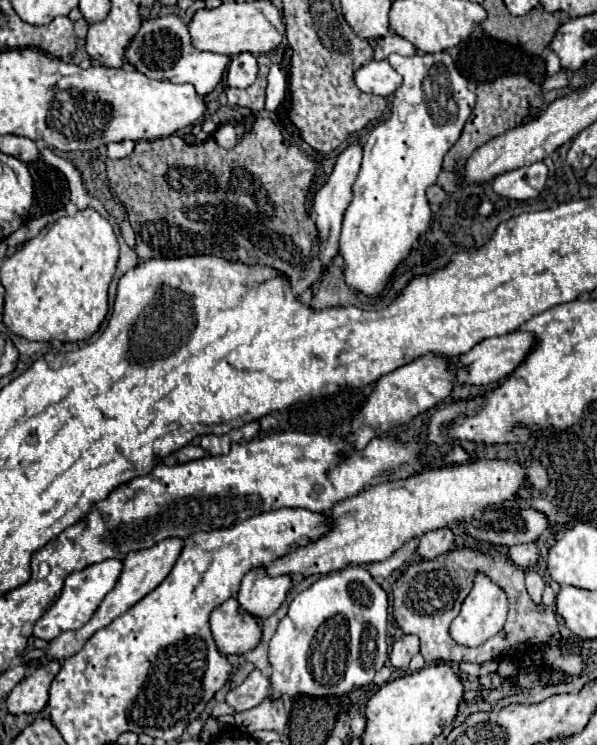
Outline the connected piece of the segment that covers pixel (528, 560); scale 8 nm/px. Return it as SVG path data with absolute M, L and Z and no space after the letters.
M524 543L524 545L516 545L516 547L510 547L508 551L508 559L522 567L522 569L528 569L536 563L538 559L538 545L536 543Z

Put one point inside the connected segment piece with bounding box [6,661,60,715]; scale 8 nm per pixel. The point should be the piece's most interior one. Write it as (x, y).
(31, 696)

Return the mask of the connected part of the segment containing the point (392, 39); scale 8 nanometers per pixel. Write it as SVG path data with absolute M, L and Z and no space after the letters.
M388 35L388 37L382 37L374 49L374 59L380 61L380 59L386 59L390 53L398 53L398 55L414 55L416 53L416 47L406 41L404 37L400 35Z

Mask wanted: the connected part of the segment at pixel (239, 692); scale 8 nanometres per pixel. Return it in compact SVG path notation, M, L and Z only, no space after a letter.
M252 671L250 677L236 689L230 689L226 703L236 711L246 711L258 707L268 697L268 679L260 671Z

